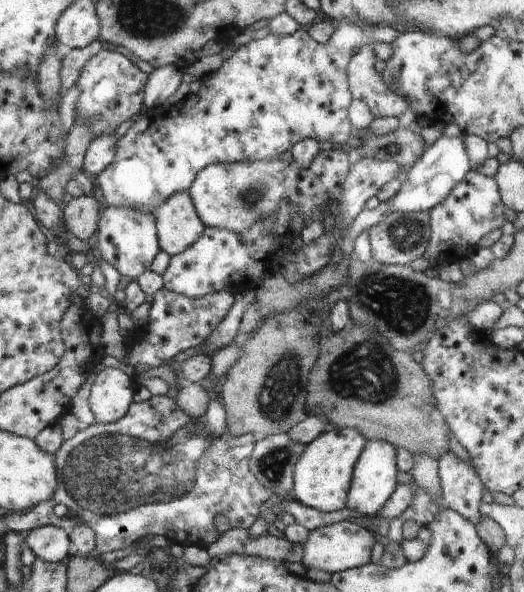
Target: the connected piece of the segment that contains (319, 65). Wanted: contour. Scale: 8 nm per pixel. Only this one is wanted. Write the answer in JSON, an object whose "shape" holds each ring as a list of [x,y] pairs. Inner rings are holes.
{"shape":[[[341,23],[335,24],[335,29],[332,36],[330,36],[330,40],[325,43],[316,42],[309,35],[307,28],[300,28],[294,34],[288,36],[276,36],[276,34],[269,33],[265,38],[252,39],[250,42],[239,46],[228,60],[223,60],[220,68],[200,78],[200,90],[196,94],[190,92],[183,101],[176,104],[178,106],[168,108],[166,112],[164,112],[164,108],[147,108],[147,110],[142,112],[142,115],[135,117],[134,123],[128,128],[126,134],[116,142],[114,160],[95,179],[97,193],[103,205],[130,206],[134,210],[153,212],[154,208],[158,208],[163,202],[166,202],[172,194],[182,192],[182,190],[187,191],[192,182],[194,182],[196,174],[205,166],[212,164],[234,164],[234,162],[254,162],[256,160],[274,160],[274,158],[281,158],[282,154],[291,150],[297,142],[308,138],[312,138],[318,142],[330,142],[335,147],[345,147],[349,141],[350,131],[352,130],[352,124],[347,112],[353,98],[352,94],[350,94],[350,88],[348,88],[346,68],[348,68],[348,64],[352,60],[353,48],[354,46],[366,46],[366,44],[373,45],[378,42],[391,43],[400,35],[401,33],[392,27],[361,27],[352,23]]]}

